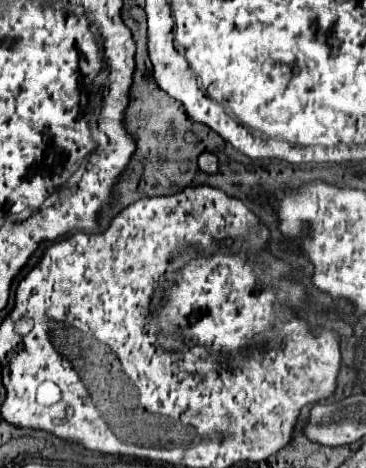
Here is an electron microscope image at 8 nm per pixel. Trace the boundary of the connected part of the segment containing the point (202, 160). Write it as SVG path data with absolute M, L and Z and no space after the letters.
M203 152L199 156L199 168L203 172L207 172L207 174L215 174L217 172L217 158L213 154L209 154L209 152Z

